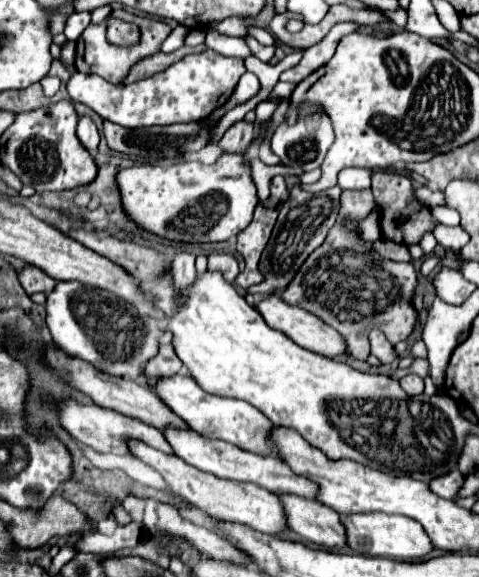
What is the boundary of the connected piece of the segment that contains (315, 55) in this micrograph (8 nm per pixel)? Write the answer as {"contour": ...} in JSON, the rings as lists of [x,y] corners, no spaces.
{"contour":[[[340,22],[340,24],[332,26],[330,32],[324,36],[324,40],[320,40],[318,44],[306,49],[301,62],[297,64],[296,68],[289,69],[289,73],[282,73],[279,80],[298,84],[314,70],[324,66],[334,56],[334,50],[336,50],[342,36],[346,36],[346,34],[358,30],[358,28],[360,26],[354,24],[354,22]]]}

